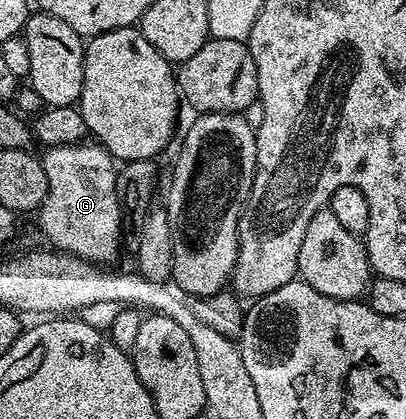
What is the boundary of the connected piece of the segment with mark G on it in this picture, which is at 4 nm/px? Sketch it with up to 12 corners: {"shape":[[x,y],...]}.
{"shape":[[99,144],[43,151],[47,245],[120,254],[117,163]]}

